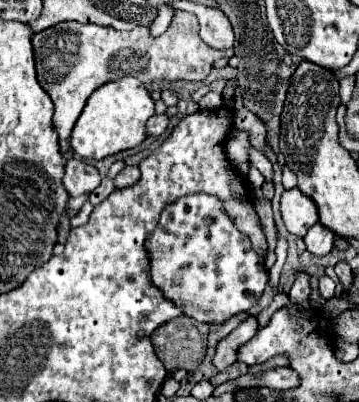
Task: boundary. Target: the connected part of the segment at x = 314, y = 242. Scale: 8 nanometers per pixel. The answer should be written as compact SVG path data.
M316 224L304 236L304 244L306 244L308 252L312 252L316 256L324 256L332 250L332 238L334 238L334 234L330 230L326 230L326 226Z

